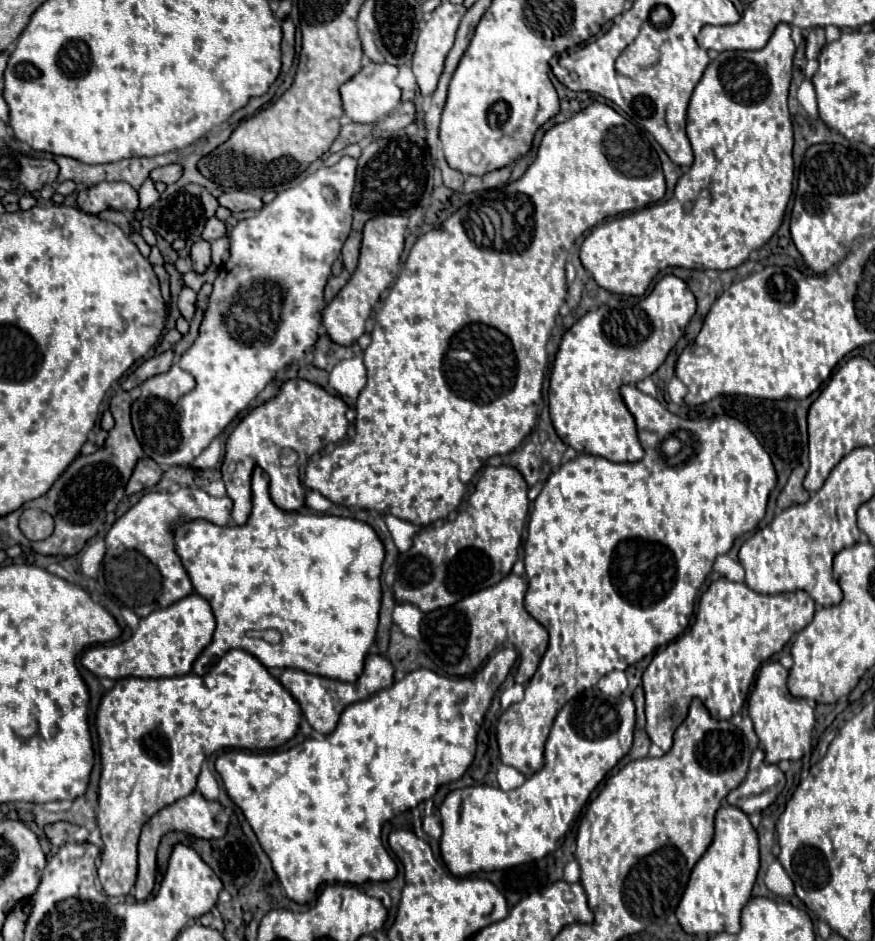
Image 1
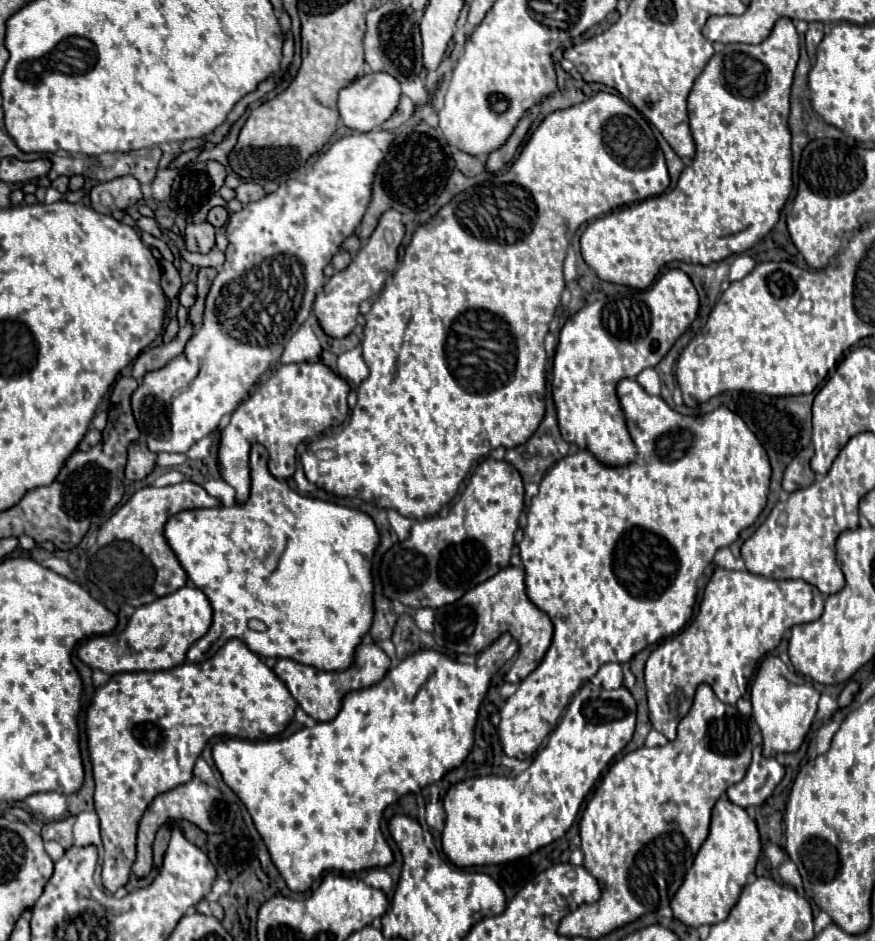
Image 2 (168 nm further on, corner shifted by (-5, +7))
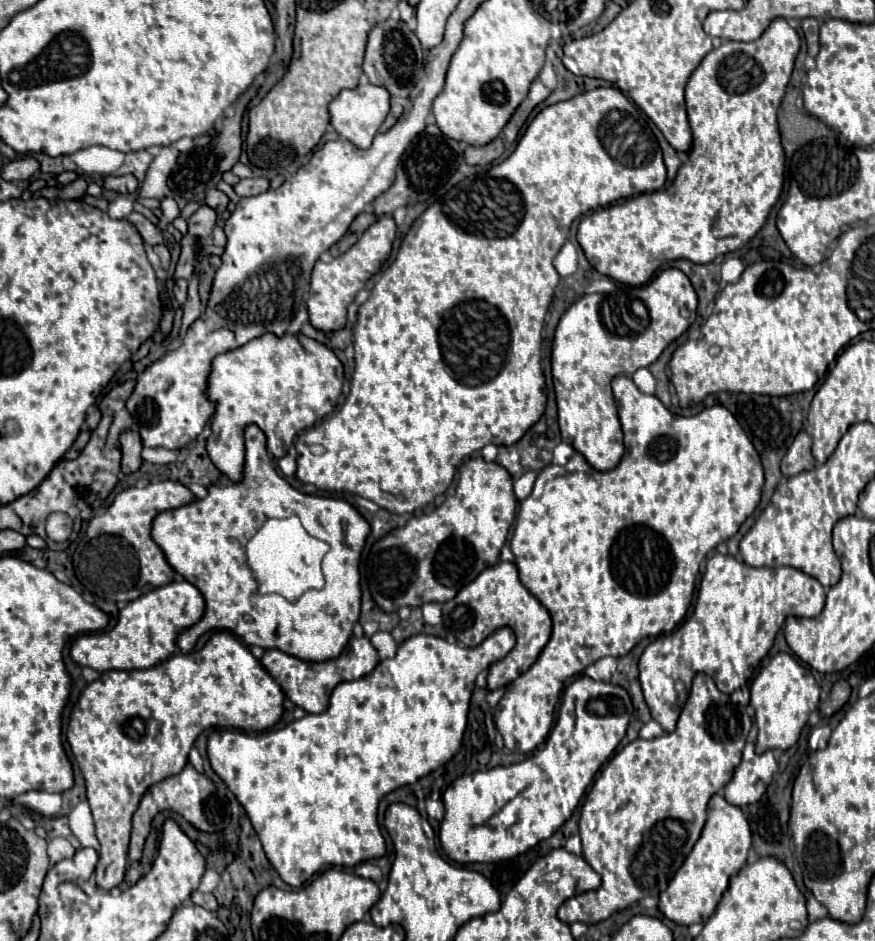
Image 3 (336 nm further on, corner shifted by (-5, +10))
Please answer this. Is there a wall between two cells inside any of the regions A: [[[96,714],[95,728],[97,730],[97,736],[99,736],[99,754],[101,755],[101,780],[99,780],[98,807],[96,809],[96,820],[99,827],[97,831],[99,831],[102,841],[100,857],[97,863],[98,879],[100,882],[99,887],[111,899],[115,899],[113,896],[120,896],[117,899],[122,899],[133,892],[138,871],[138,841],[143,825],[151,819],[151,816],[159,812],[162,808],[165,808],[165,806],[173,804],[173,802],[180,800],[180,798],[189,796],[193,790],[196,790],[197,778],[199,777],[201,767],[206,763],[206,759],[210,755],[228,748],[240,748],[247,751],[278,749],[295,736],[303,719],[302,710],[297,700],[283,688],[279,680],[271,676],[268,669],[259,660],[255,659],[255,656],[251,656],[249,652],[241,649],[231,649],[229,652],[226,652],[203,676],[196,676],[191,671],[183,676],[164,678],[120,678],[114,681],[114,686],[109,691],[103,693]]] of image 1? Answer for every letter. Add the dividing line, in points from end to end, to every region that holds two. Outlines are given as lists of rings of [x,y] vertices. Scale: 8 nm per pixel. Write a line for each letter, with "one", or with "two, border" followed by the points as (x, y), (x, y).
A: one

